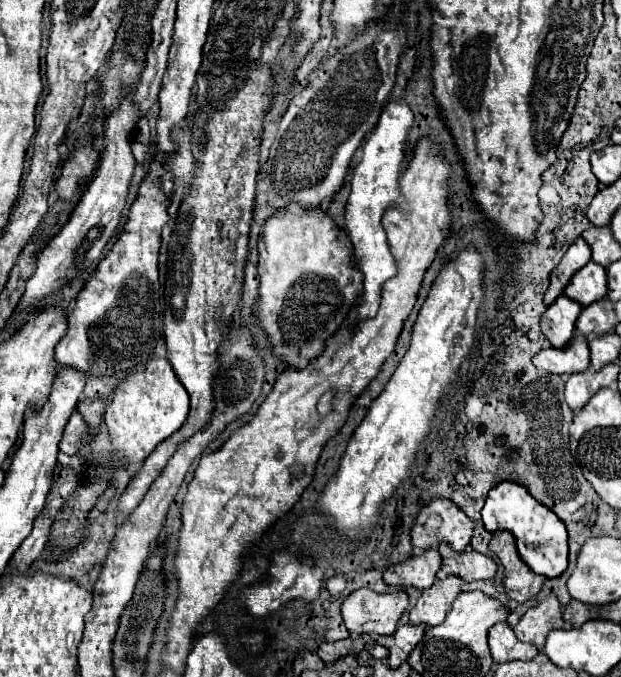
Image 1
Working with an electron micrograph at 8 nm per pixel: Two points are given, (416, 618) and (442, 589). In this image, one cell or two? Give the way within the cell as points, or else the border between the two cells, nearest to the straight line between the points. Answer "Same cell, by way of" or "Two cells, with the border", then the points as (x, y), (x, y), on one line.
Same cell, by way of (425, 616)

